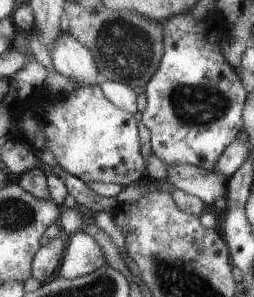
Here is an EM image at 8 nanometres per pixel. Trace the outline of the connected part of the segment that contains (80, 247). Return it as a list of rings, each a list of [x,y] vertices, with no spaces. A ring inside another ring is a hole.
[[[79,232],[68,237],[67,245],[59,272],[59,276],[65,279],[87,276],[107,263],[103,249],[95,241],[95,237],[89,233]]]

